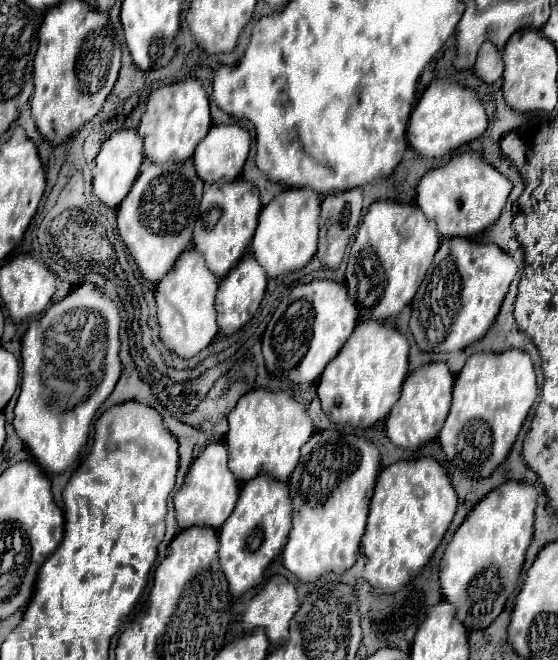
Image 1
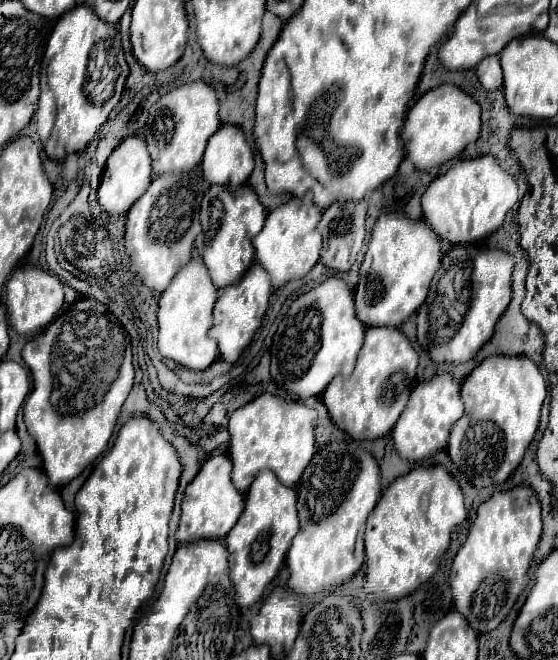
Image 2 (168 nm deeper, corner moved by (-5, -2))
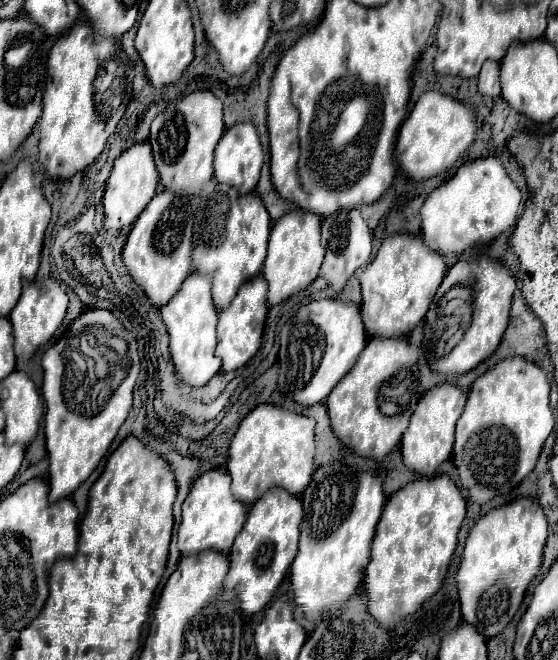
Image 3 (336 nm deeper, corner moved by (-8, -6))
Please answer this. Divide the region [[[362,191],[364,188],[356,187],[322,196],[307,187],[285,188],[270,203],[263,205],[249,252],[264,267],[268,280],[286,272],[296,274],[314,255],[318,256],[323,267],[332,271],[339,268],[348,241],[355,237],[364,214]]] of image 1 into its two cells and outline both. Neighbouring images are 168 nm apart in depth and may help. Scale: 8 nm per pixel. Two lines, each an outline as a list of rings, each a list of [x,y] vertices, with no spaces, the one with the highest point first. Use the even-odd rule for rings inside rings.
[[[307,187],[285,188],[270,203],[263,205],[249,252],[264,267],[268,280],[286,272],[296,274],[316,254],[321,199],[322,195]]]
[[[356,187],[345,192],[322,196],[321,211],[319,215],[319,239],[315,256],[318,256],[323,267],[335,271],[345,258],[345,250],[349,242],[359,230],[359,223],[364,214],[365,204],[362,208],[362,191],[364,188]]]

